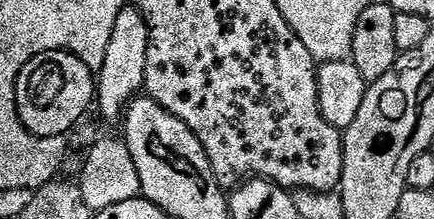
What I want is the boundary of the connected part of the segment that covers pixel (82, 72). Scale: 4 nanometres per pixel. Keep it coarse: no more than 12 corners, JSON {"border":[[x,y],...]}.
{"border":[[46,51],[16,80],[34,137],[63,137],[94,105],[94,70]]}

